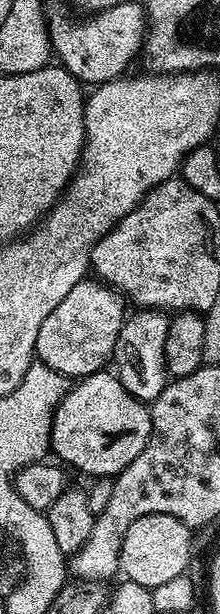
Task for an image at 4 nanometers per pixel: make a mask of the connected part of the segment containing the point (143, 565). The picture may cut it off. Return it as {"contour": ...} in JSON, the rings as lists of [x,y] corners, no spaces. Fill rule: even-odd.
{"contour":[[[151,514],[134,520],[134,524],[126,528],[126,536],[122,540],[119,573],[124,574],[127,581],[149,588],[185,573],[192,558],[192,534],[189,526],[172,514]]]}

